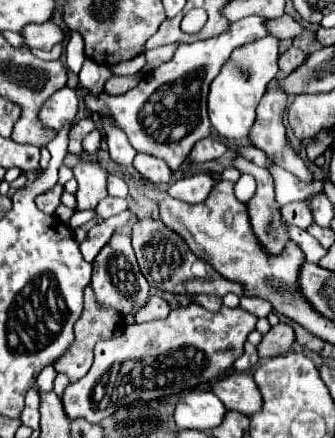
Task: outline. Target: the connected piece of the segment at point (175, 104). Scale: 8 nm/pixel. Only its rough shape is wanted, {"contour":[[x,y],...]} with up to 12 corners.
{"contour":[[262,17],[182,43],[124,95],[86,95],[176,171],[210,135],[208,85]]}

